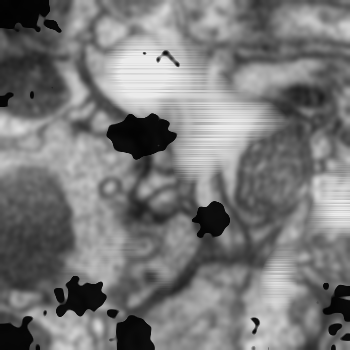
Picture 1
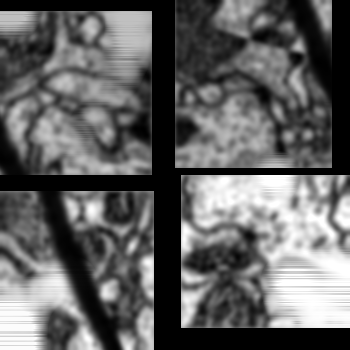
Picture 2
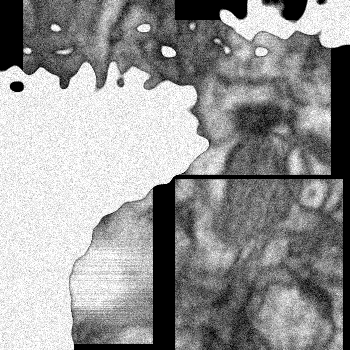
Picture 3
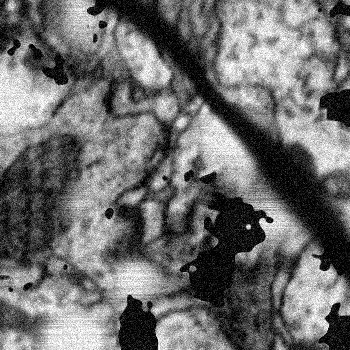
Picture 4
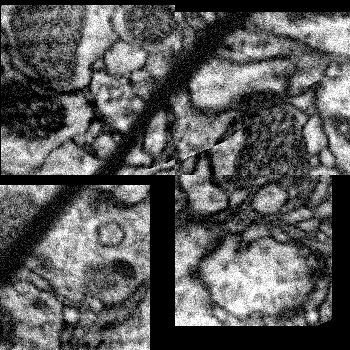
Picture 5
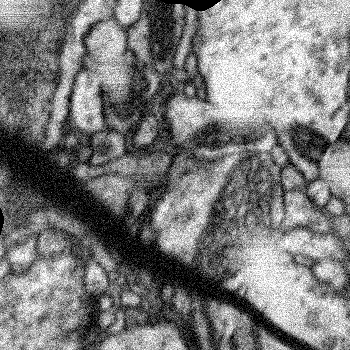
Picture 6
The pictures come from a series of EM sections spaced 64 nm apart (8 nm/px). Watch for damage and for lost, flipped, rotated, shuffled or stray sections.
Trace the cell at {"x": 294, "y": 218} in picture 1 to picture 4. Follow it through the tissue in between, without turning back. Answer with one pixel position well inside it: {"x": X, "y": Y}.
{"x": 298, "y": 238}

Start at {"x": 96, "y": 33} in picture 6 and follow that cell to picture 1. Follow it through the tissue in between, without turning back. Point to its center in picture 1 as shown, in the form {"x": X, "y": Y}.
{"x": 109, "y": 33}

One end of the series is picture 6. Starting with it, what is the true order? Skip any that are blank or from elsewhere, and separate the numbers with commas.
6, 2, 4, 3, 5, 1

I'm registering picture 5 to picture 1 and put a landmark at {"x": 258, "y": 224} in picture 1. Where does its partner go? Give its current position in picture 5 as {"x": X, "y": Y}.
{"x": 239, "y": 181}

